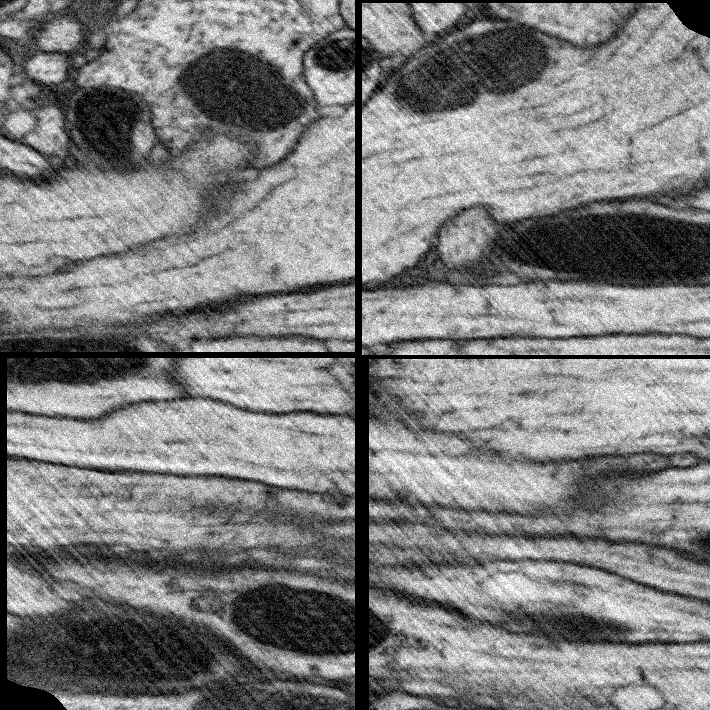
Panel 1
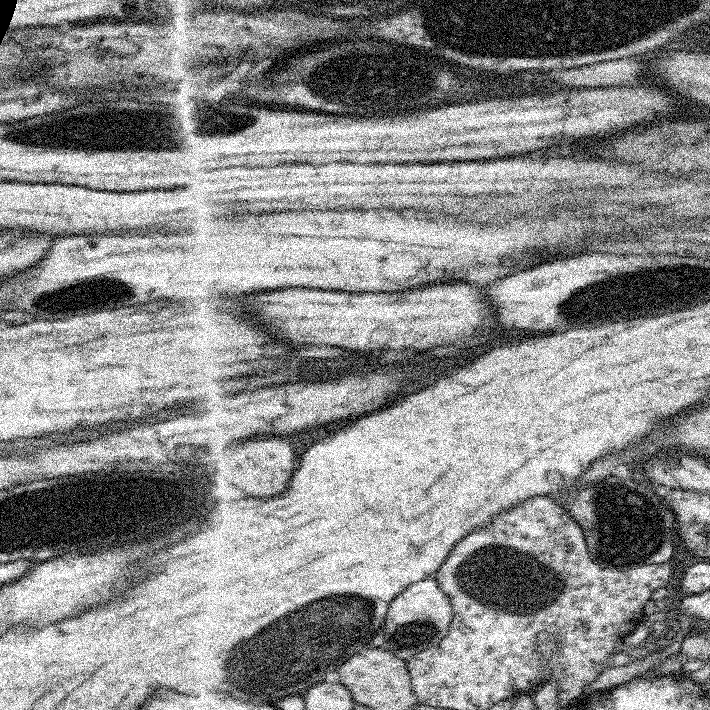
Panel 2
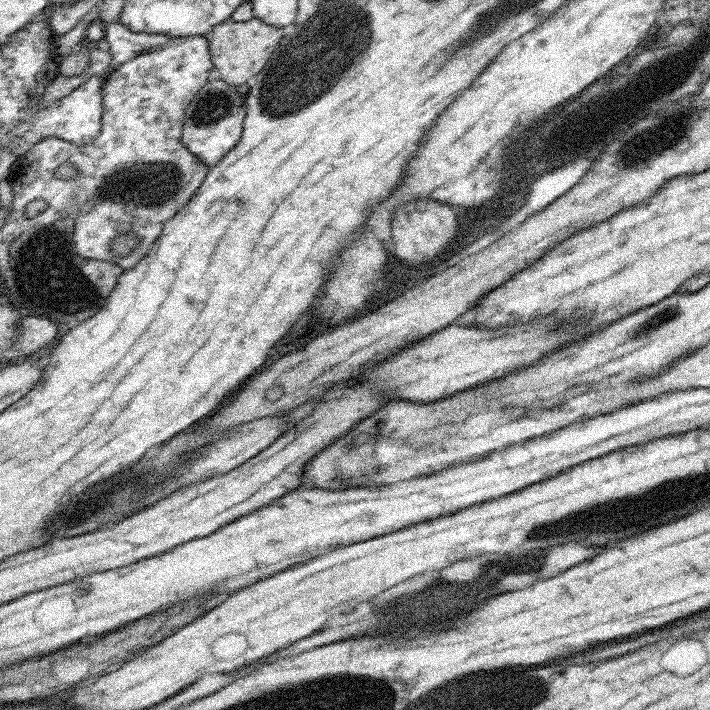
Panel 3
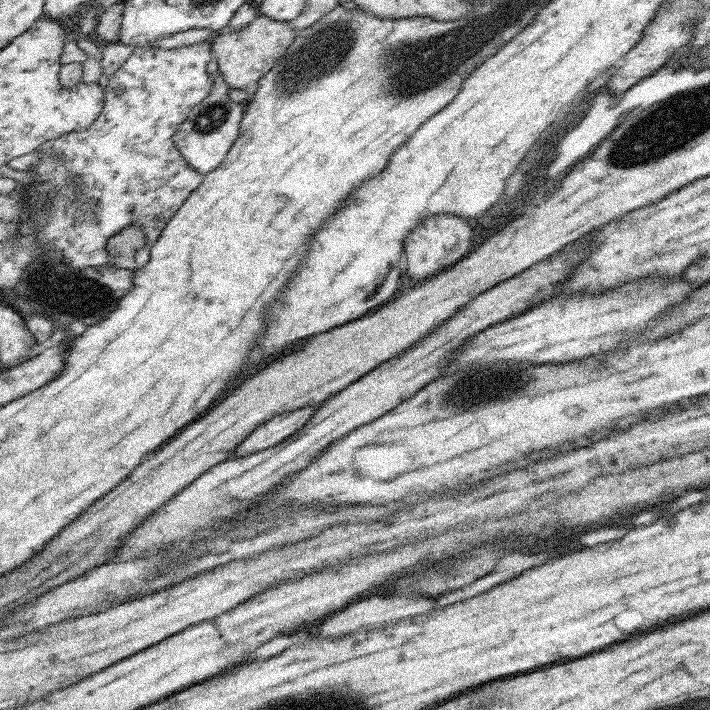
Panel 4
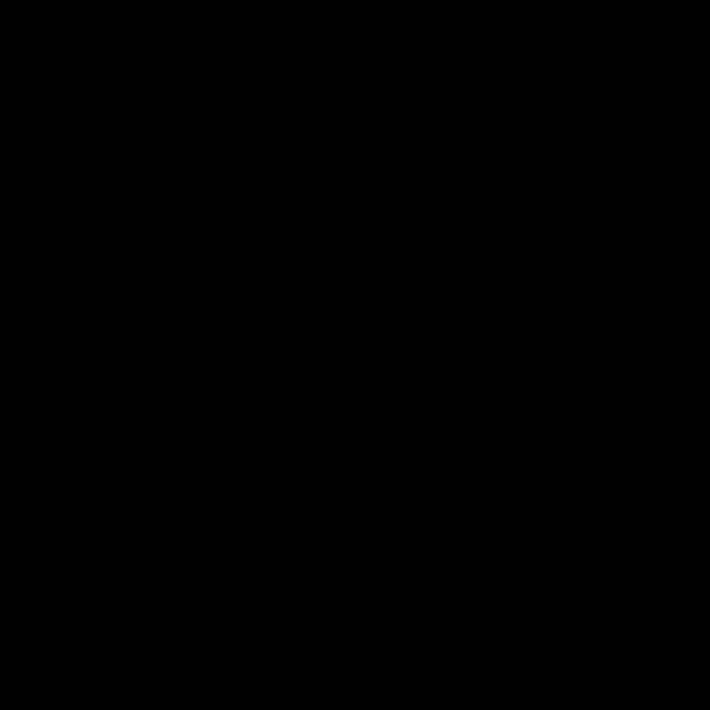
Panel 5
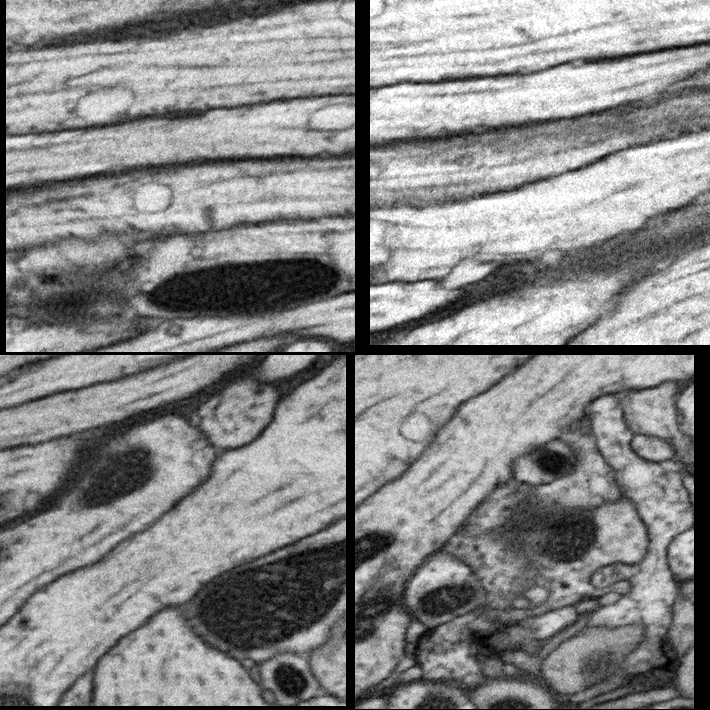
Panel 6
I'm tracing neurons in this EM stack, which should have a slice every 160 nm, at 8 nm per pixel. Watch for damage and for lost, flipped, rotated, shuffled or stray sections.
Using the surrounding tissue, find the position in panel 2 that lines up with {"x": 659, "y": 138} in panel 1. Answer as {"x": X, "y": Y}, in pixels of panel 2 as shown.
{"x": 95, "y": 624}

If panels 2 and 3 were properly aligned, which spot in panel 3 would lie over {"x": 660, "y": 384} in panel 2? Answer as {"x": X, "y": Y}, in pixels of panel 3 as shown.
{"x": 53, "y": 413}

